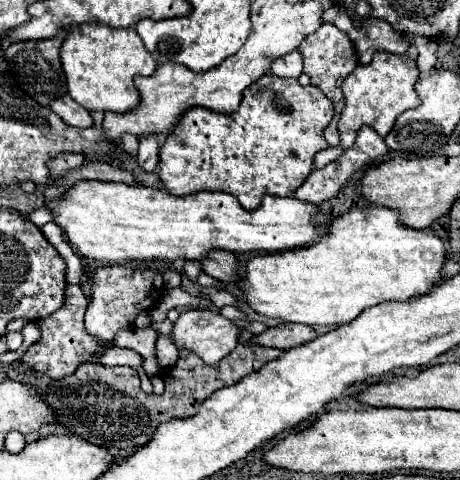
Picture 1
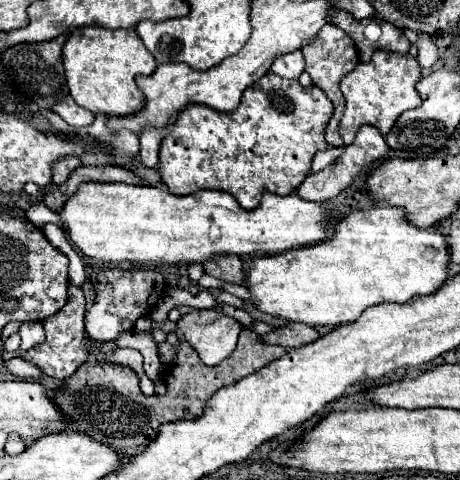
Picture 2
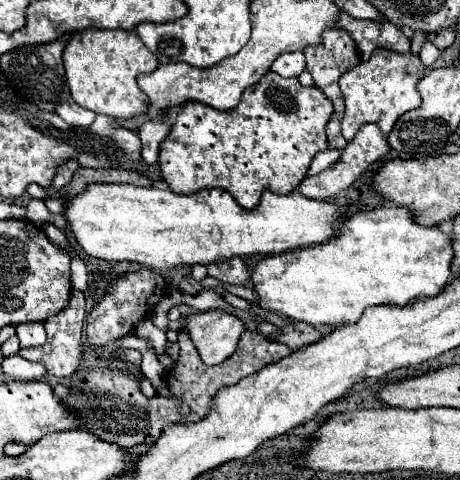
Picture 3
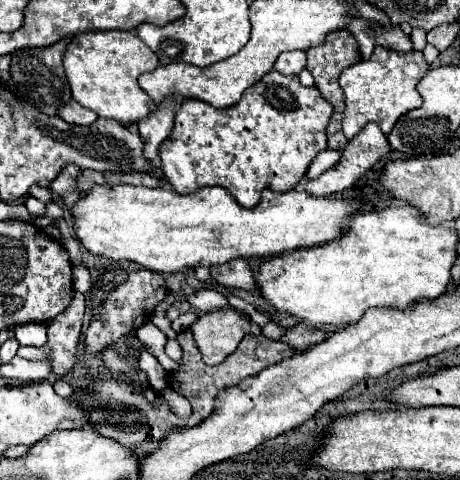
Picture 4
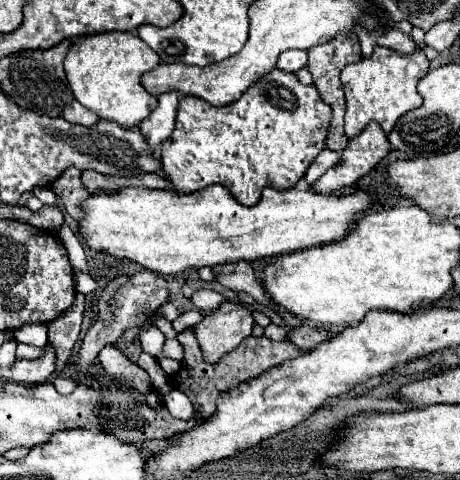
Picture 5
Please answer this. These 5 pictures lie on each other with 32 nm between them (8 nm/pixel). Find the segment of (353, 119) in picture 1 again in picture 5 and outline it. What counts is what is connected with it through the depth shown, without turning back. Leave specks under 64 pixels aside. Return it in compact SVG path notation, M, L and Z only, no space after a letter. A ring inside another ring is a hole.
M376 46L370 58L364 58L356 64L348 64L342 70L342 88L346 96L346 116L344 116L344 132L348 138L358 136L368 122L378 122L382 130L388 134L396 120L422 106L422 96L416 90L420 78L424 78L430 70L430 62L426 60L422 50L412 54L400 54L390 48Z

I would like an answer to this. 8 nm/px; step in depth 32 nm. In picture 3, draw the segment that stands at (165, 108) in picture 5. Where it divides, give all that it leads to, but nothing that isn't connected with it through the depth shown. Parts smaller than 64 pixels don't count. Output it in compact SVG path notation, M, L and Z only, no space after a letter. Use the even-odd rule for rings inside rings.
M170 116L164 120L148 120L140 128L140 140L142 140L142 160L148 166L154 166L158 162L158 146L168 136L170 130Z

